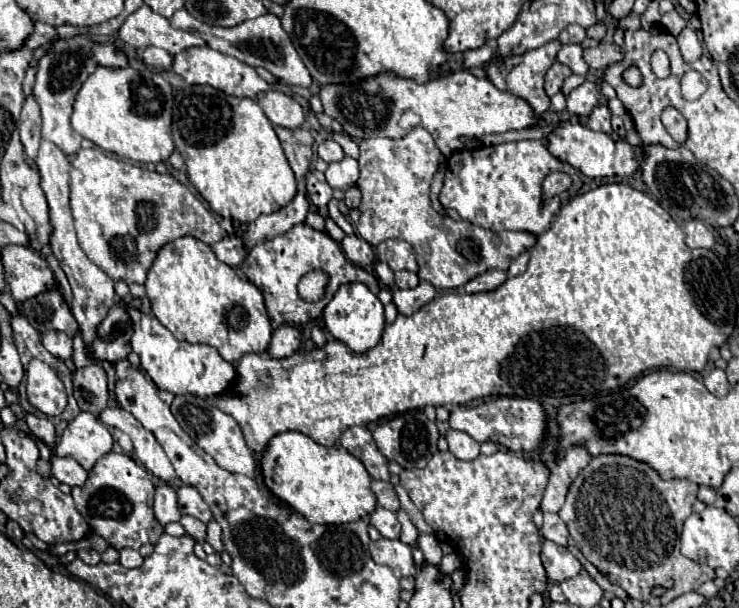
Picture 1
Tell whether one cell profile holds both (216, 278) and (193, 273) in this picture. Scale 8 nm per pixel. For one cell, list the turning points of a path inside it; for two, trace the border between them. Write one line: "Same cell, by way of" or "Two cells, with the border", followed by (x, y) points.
Same cell, by way of (208, 283)

